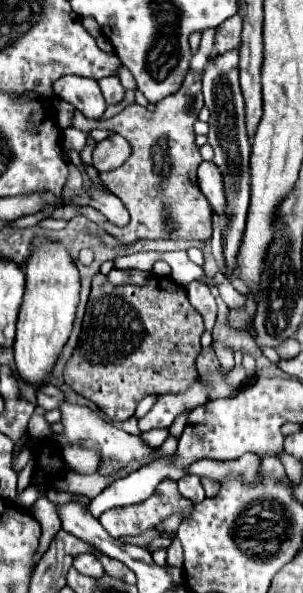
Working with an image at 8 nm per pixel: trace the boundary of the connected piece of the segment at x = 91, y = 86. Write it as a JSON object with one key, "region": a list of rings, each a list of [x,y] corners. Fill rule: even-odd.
{"region":[[[75,75],[73,77],[61,77],[53,85],[53,93],[59,99],[75,105],[77,111],[81,111],[87,119],[93,119],[93,121],[101,121],[105,107],[107,107],[97,81],[93,81],[93,79],[75,77]]]}

